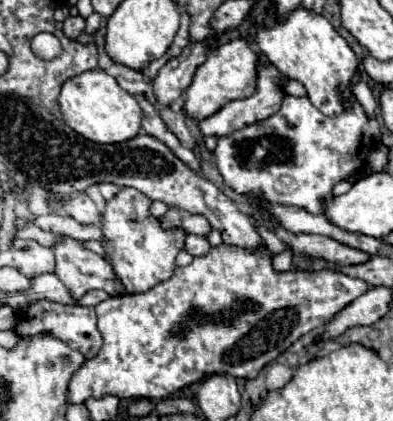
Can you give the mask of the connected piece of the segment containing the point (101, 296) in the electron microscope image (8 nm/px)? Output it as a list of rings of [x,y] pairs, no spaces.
[[[89,290],[89,292],[79,300],[79,304],[83,304],[83,306],[97,306],[99,302],[103,302],[103,300],[107,300],[107,298],[109,298],[109,294],[103,292],[103,290]]]

